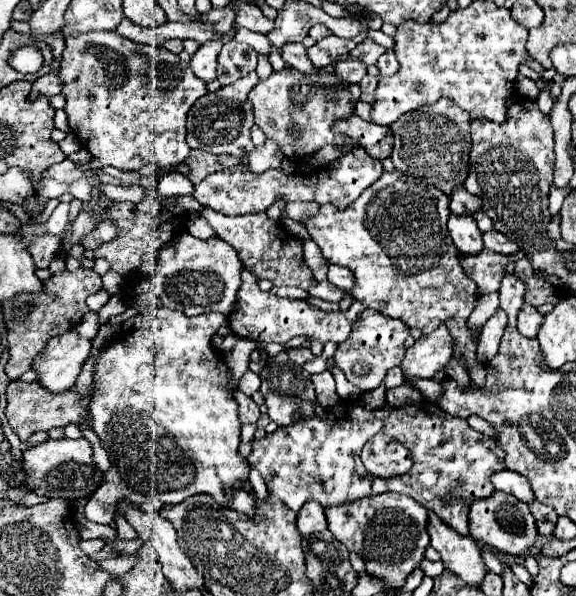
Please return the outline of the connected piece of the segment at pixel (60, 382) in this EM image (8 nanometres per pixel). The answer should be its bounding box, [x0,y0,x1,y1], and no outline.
[34,329,90,391]

